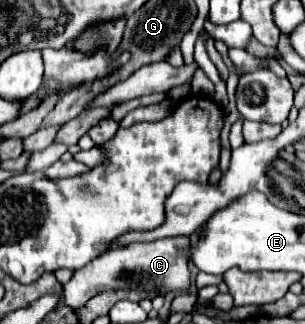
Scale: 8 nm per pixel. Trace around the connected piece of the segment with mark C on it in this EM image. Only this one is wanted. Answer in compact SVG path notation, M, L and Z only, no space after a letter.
M190 236L160 238L154 242L134 242L102 254L94 262L78 268L68 284L64 284L64 302L72 308L82 308L94 294L104 290L156 290L160 296L166 292L186 292L190 288L188 268Z

